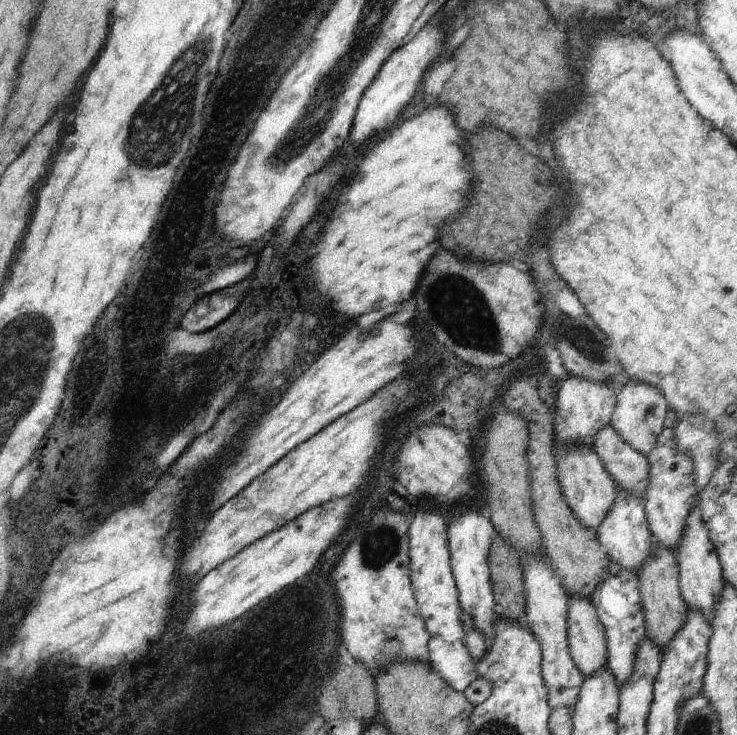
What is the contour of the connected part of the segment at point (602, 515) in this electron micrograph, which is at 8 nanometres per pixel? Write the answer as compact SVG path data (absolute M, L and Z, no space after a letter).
M566 445L559 449L555 446L554 454L558 466L558 479L567 502L584 524L591 530L598 530L615 504L617 483L609 474L598 452L591 447Z

